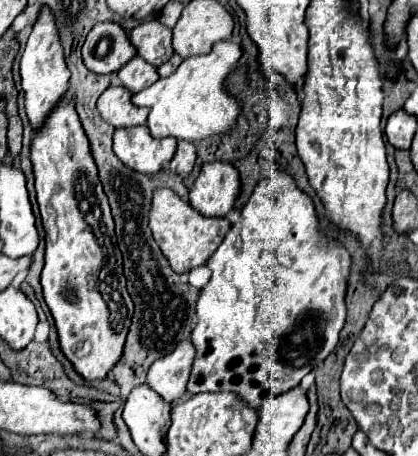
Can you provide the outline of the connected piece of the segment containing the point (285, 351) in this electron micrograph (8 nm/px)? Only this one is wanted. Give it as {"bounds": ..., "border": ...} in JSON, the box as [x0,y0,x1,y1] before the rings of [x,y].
{"bounds":[187,173,349,411],"border":[[[285,173],[263,179],[241,209],[241,219],[231,225],[223,243],[207,261],[211,279],[199,293],[197,325],[191,331],[191,341],[199,341],[199,359],[195,359],[191,369],[187,391],[231,391],[251,409],[259,411],[267,399],[297,387],[337,347],[339,331],[345,323],[345,279],[349,265],[349,253],[319,233],[311,197]]]}

